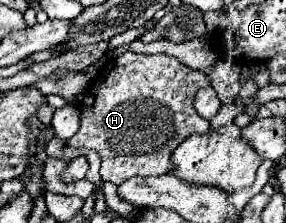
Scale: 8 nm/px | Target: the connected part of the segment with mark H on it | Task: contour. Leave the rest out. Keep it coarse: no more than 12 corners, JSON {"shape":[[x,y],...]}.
{"shape":[[167,54],[109,60],[67,146],[101,178],[173,170],[211,84]]}

